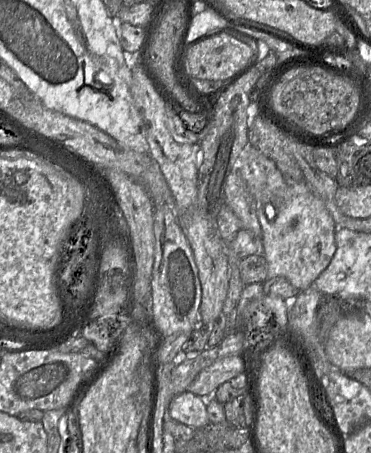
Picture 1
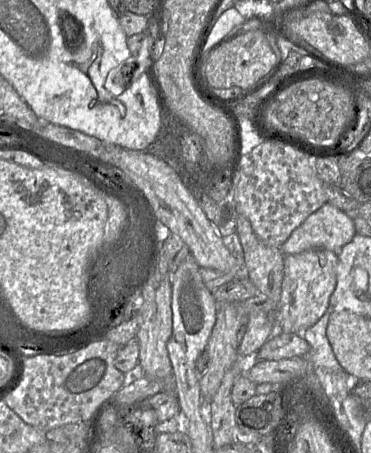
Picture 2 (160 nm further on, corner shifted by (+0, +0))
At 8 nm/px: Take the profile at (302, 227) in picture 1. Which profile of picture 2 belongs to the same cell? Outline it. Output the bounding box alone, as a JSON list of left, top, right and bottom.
[276,249,338,334]

